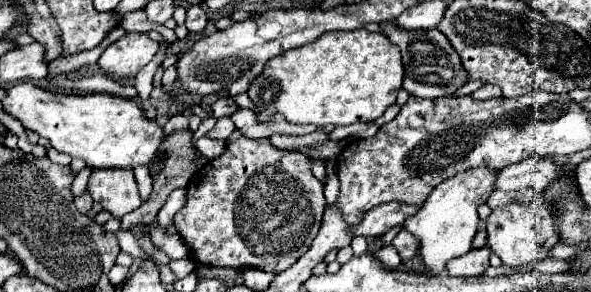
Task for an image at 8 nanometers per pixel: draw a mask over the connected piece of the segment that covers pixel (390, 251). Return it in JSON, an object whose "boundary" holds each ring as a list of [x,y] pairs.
{"boundary":[[[383,247],[379,253],[377,253],[377,257],[383,261],[383,263],[387,263],[387,267],[397,267],[399,263],[401,263],[401,257],[399,257],[399,253],[395,251],[395,247]]]}

